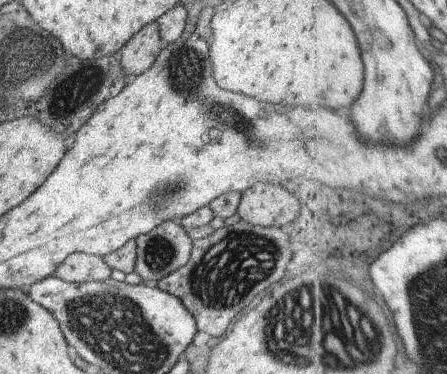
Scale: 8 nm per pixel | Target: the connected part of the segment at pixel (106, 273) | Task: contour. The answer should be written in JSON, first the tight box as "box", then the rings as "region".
{"box":[54,254,111,284],"region":[[[69,254],[56,270],[54,277],[72,284],[90,284],[110,278],[111,268],[96,255]]]}

